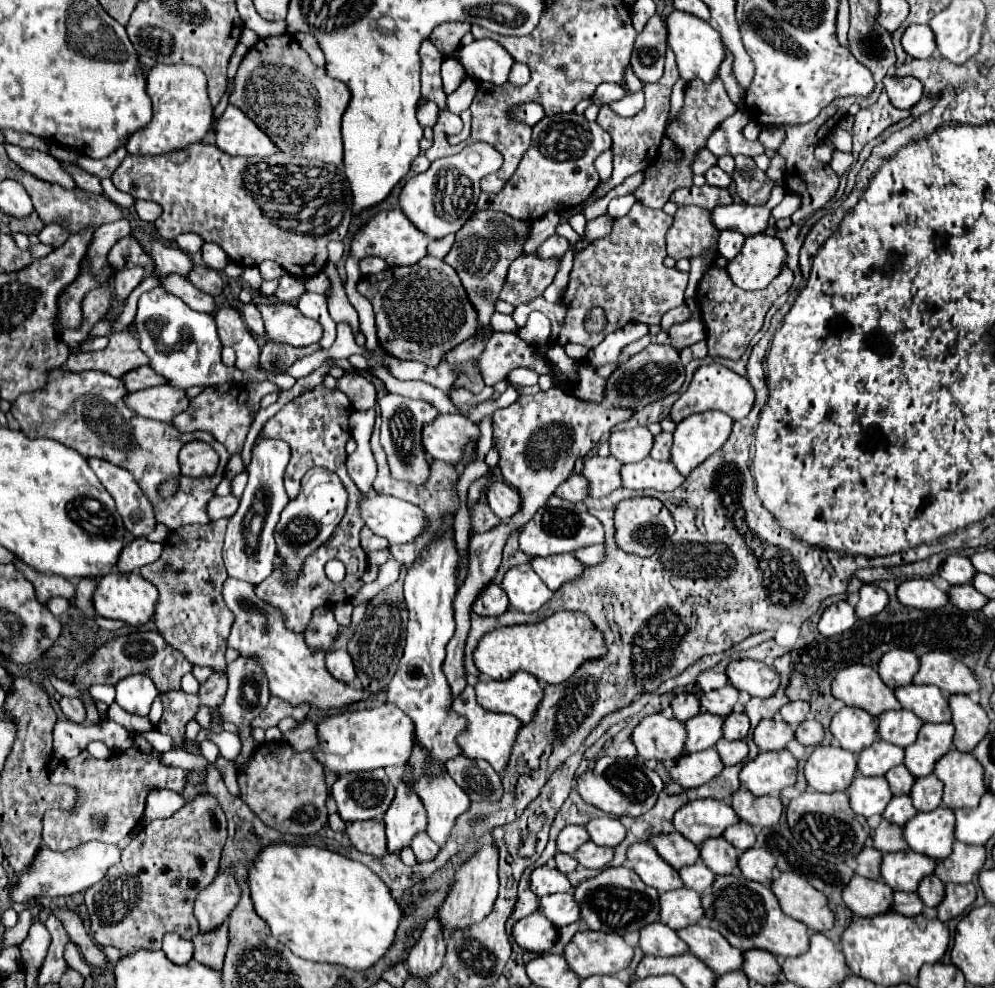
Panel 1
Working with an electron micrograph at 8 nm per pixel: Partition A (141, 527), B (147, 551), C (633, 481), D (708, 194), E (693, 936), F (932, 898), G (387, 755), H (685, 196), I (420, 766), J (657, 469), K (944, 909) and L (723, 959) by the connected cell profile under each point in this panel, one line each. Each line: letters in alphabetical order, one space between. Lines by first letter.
A
B
C J
D H
E L
F
G
I
K

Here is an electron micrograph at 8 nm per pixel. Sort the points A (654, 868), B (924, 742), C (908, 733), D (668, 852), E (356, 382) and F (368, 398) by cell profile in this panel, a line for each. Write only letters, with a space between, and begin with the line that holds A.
A
B
C
D
E F

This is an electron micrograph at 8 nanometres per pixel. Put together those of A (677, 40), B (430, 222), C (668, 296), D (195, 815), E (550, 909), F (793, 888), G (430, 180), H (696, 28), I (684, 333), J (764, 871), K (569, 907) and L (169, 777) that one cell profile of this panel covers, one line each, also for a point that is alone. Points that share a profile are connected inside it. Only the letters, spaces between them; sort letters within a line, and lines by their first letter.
A H
B G
C
D
E K
F
I
J
L

